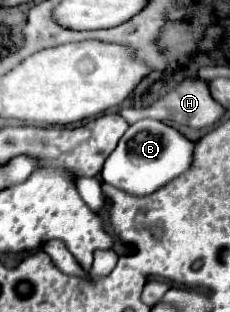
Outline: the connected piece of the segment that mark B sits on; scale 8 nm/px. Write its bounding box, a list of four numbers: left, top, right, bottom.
[102,120,194,196]

